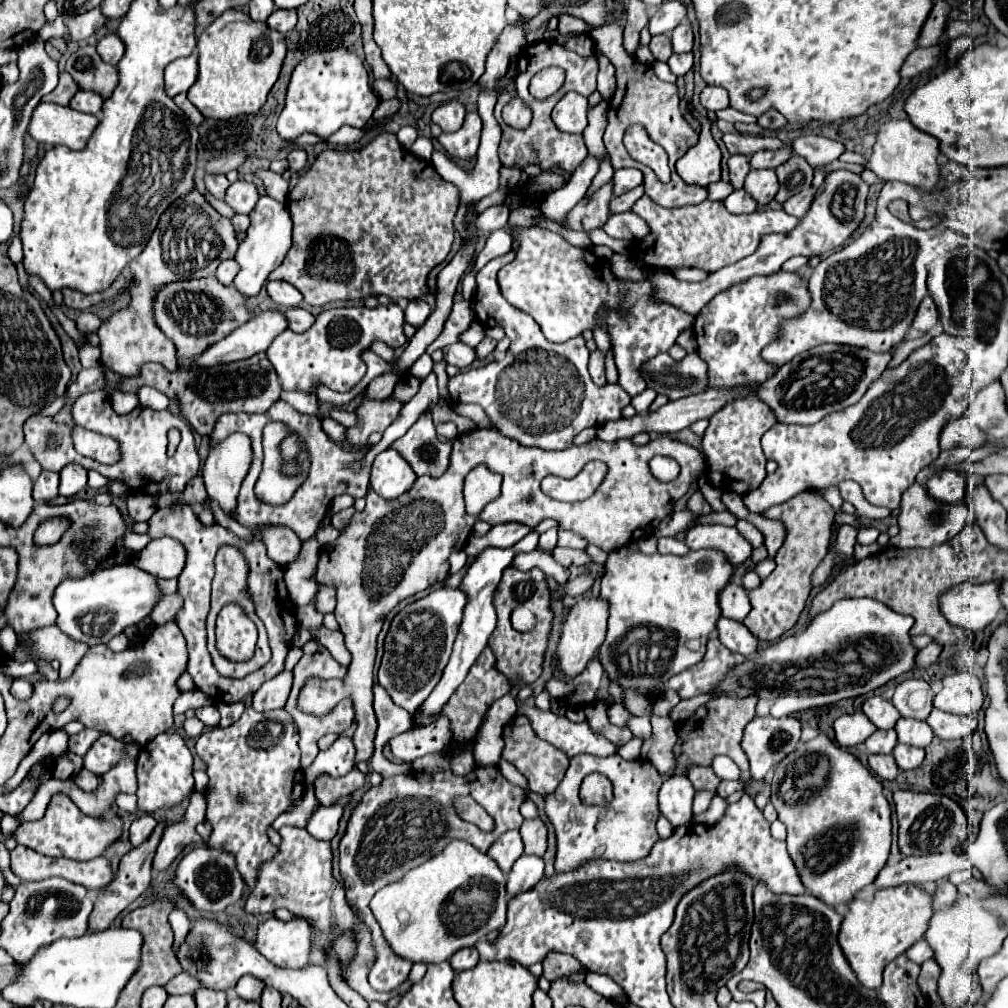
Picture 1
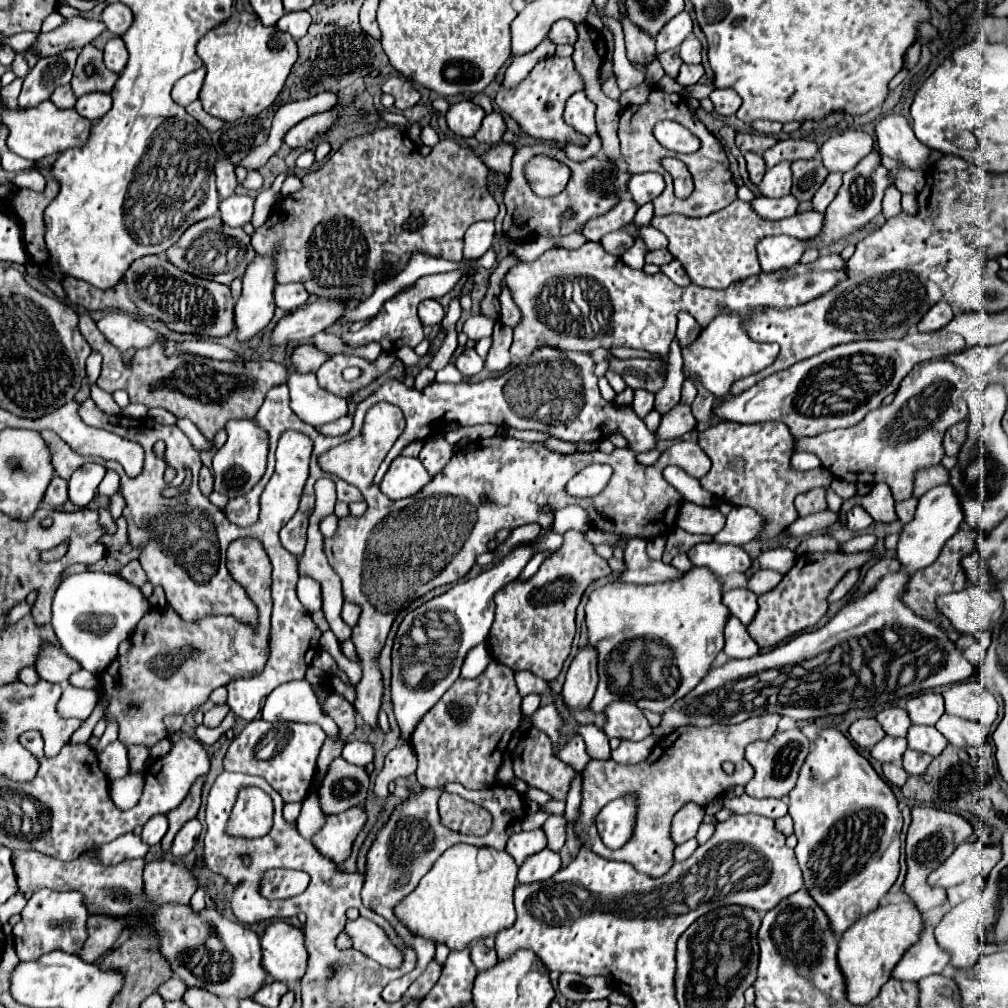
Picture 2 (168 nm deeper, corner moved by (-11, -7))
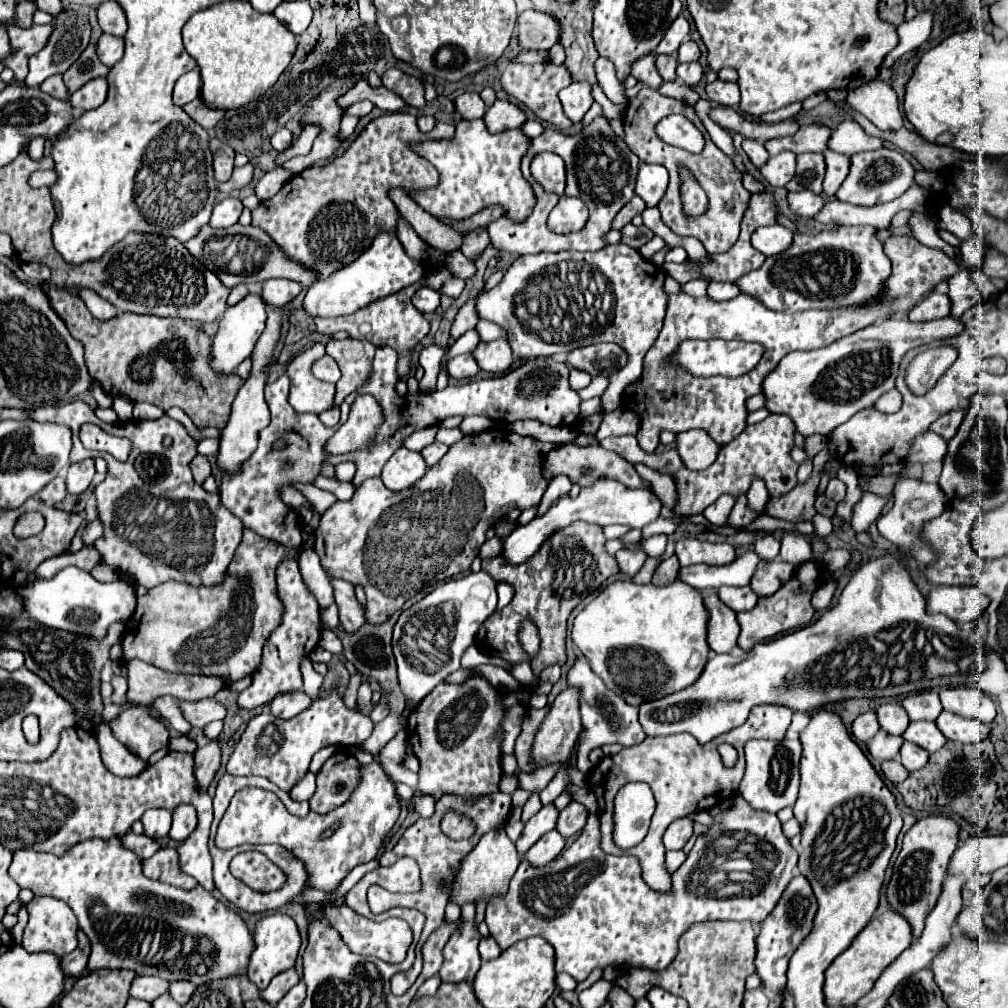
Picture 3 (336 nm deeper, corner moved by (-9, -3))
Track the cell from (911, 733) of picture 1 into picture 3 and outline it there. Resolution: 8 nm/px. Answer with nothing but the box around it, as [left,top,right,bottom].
[902,721,946,753]

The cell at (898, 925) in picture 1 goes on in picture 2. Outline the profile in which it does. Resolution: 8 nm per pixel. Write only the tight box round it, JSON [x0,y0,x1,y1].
[838,901,924,1005]

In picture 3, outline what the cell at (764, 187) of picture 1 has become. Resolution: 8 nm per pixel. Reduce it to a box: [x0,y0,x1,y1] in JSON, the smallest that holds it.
[760,151,796,187]

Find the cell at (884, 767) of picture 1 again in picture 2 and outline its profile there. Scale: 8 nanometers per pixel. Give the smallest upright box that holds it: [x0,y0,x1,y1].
[882,763,908,787]

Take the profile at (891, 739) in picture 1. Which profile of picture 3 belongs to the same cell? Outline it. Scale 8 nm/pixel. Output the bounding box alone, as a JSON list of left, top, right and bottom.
[868,731,904,763]

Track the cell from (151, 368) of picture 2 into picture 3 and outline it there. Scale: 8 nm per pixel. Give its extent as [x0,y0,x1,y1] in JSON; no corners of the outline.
[48,287,244,429]

